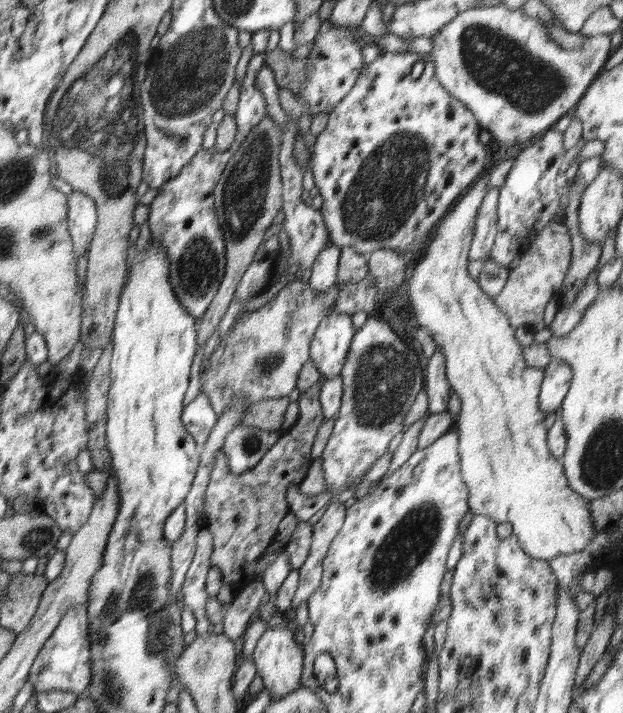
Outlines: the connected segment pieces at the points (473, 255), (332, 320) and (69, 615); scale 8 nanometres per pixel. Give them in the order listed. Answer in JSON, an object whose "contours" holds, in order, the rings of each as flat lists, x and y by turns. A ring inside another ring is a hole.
{"contours":[[[490,188,484,195,475,220,469,260,488,259,497,233,497,202,499,188]],[[331,312,328,316,325,316,317,326,310,343,309,360,318,367,324,379,340,374,342,367,345,365,346,357,349,354,350,343,354,338,355,332,356,329,354,329,352,325,352,314]],[[87,603,66,610,55,629,50,639,46,640,46,644,40,650,39,655,34,659,34,664,31,666,27,678,35,692,64,690,82,696,91,681]]]}

